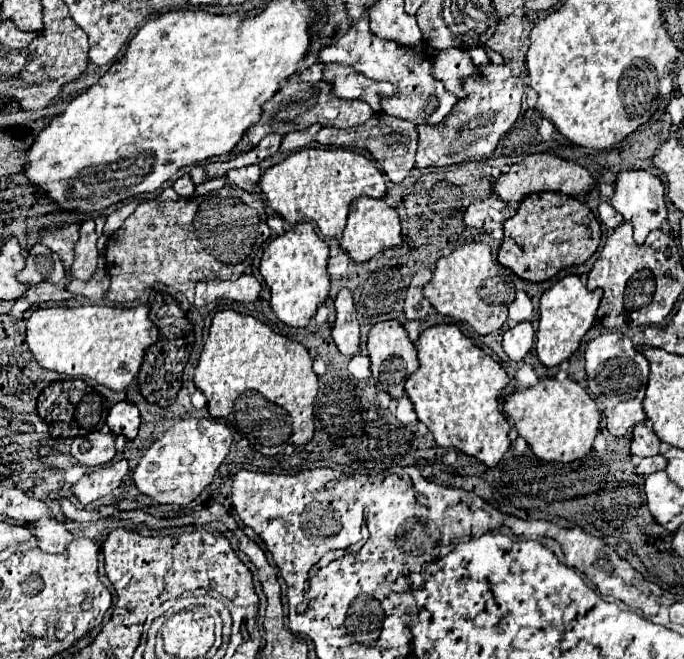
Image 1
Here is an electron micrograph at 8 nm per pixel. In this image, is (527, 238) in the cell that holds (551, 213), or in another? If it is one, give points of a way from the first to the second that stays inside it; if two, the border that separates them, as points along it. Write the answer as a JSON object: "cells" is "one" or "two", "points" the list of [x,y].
{"cells":"one","points":[[537,225]]}

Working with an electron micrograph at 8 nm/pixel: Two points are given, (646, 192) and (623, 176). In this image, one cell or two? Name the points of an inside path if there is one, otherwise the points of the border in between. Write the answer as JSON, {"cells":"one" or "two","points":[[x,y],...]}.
{"cells":"one","points":[[637,194]]}

